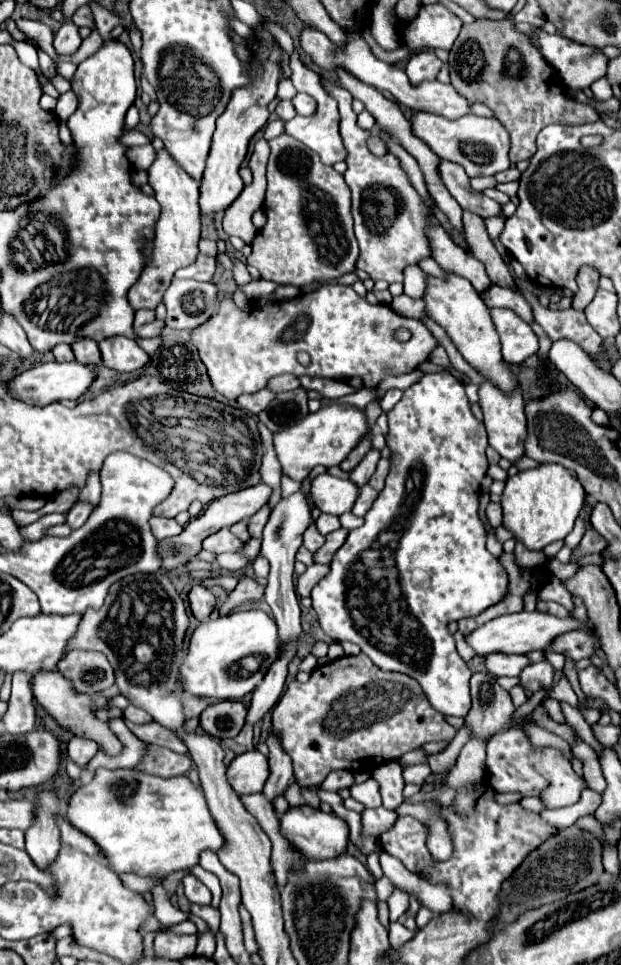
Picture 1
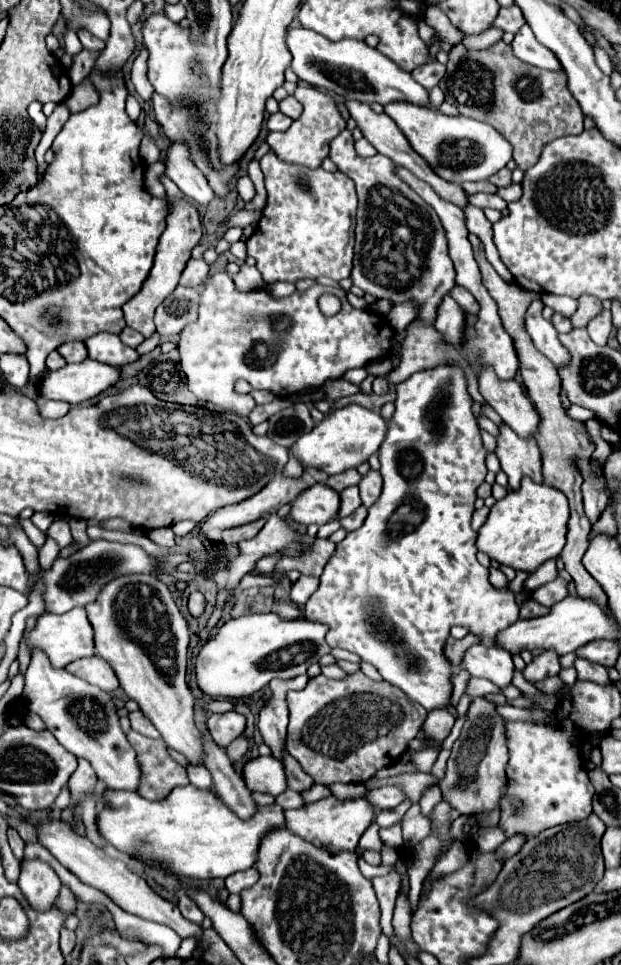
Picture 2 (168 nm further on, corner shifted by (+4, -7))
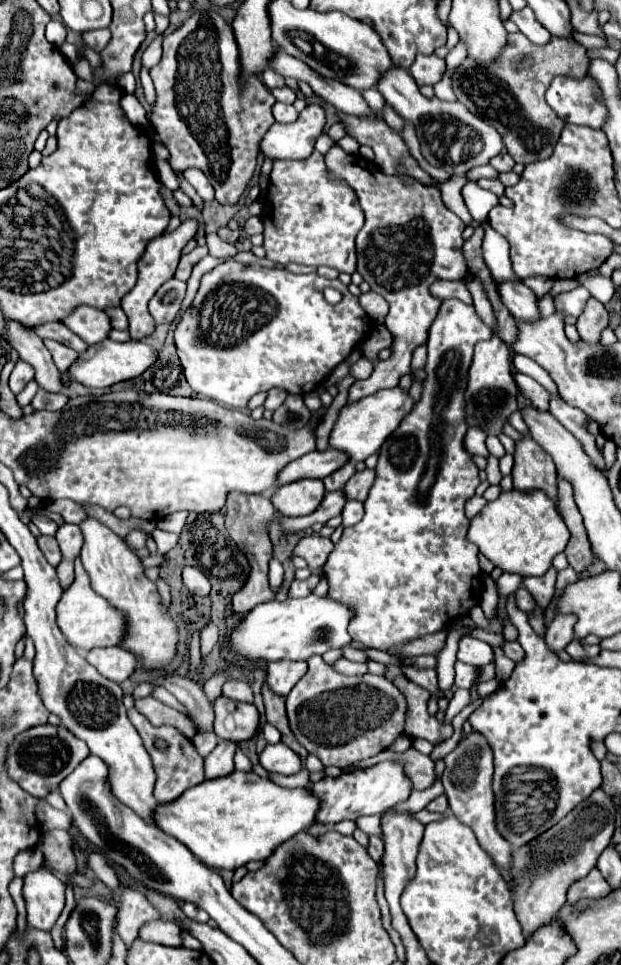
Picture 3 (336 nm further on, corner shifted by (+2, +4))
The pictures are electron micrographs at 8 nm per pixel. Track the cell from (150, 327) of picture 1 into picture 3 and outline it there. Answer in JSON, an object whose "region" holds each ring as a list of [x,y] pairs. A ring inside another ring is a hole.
{"region":[[[120,307],[104,309],[104,313],[110,317],[110,325],[112,325],[112,329],[128,329],[128,317],[124,315],[124,311],[122,311]]]}

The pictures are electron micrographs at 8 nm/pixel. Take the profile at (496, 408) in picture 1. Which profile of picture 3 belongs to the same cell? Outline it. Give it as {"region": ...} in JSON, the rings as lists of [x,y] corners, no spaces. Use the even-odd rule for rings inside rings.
{"region":[[[524,437],[516,443],[512,479],[516,491],[524,493],[542,489],[550,499],[556,501],[558,509],[558,475],[554,461],[532,437]]]}

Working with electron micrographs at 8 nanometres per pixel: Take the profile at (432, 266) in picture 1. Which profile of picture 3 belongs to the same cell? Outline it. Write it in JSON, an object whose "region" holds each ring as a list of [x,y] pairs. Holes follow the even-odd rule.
{"region":[[[458,299],[442,301],[438,315],[428,329],[428,379],[424,381],[422,399],[382,445],[376,481],[364,501],[364,517],[360,523],[344,529],[340,543],[324,565],[330,583],[328,597],[356,609],[356,617],[348,631],[354,641],[360,641],[366,647],[388,651],[420,635],[442,631],[448,619],[466,615],[472,605],[478,603],[482,579],[478,547],[466,539],[470,521],[464,515],[464,503],[474,495],[480,479],[472,455],[462,445],[468,429],[464,423],[464,391],[474,345],[480,339],[490,337],[492,329],[476,315],[474,305],[466,305]]]}

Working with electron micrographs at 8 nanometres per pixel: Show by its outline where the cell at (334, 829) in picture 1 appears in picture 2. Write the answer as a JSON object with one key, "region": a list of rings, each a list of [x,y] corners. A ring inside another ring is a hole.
{"region":[[[330,796],[314,804],[304,804],[298,810],[286,810],[284,816],[286,816],[286,828],[292,834],[308,840],[310,844],[316,844],[318,848],[320,846],[328,848],[328,852],[344,852],[344,850],[350,852],[358,848],[360,836],[370,826],[374,818],[374,806],[366,798],[340,802],[334,796]]]}

